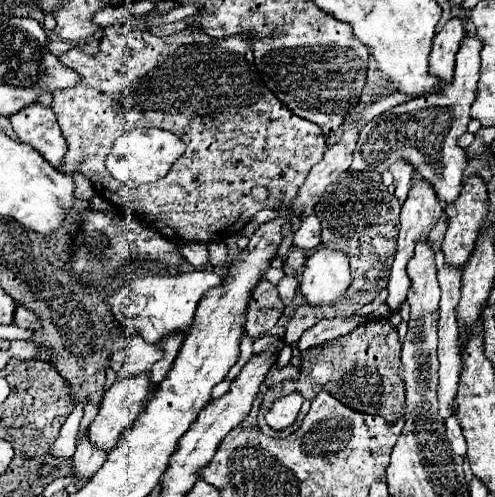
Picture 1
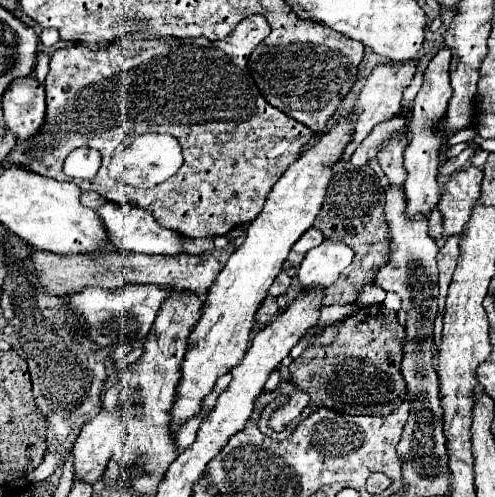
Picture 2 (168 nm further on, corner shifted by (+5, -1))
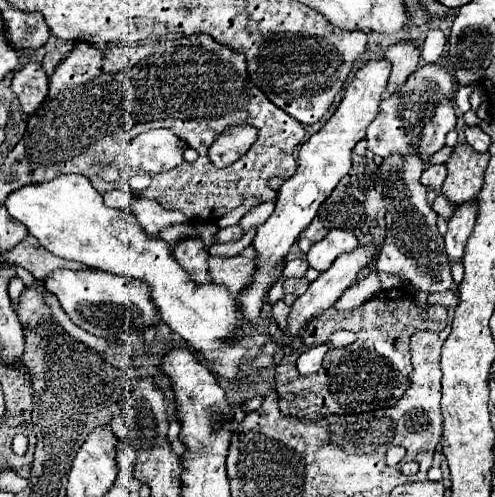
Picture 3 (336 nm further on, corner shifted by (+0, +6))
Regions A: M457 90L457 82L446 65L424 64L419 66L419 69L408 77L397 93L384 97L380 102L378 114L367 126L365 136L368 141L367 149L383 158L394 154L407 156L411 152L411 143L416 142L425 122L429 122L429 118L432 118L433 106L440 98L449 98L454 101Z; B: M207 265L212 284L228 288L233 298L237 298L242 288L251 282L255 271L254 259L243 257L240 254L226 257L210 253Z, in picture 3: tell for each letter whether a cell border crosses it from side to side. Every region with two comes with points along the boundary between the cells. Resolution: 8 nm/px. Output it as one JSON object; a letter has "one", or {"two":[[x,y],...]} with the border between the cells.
{"A":"one","B":"one"}

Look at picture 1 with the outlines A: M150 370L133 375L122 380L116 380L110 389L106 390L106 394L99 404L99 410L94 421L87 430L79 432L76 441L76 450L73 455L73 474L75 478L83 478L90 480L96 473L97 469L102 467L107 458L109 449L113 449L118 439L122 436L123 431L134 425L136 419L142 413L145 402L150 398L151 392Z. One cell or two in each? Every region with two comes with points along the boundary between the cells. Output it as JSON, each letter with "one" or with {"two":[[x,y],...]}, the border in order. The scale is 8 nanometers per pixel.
{"A":{"two":[[87,429],[88,437],[107,451]]}}

